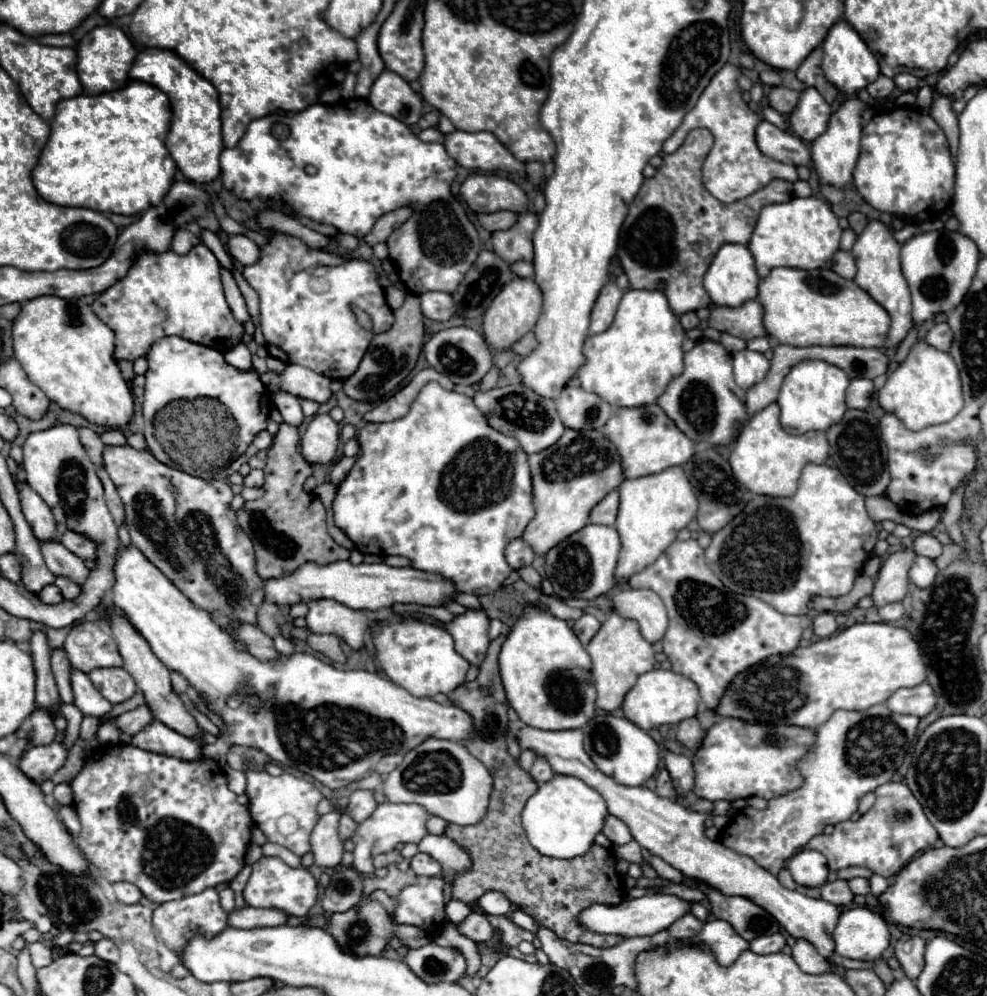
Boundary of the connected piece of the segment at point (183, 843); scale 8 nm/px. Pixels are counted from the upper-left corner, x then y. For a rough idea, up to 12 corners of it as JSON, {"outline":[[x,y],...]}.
{"outline":[[88,757],[76,843],[166,903],[230,883],[254,821],[210,759]]}

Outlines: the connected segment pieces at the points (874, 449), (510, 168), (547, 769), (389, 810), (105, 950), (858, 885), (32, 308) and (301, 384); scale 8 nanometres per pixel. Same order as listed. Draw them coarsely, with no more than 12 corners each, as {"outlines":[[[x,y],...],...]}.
{"outlines":[[[848,409],[828,429],[836,467],[864,497],[886,493],[878,419]],[[490,131],[446,135],[448,155],[466,169],[526,177]],[[536,757],[530,775],[536,783],[554,777],[544,757]],[[380,803],[358,825],[354,869],[428,835],[420,805]],[[110,939],[94,943],[100,959],[118,963],[118,949]],[[856,877],[848,885],[854,895],[868,895],[868,879]],[[82,299],[26,301],[14,355],[58,407],[132,421],[114,331]],[[288,365],[282,375],[264,373],[270,389],[326,403],[330,379],[302,365]]]}

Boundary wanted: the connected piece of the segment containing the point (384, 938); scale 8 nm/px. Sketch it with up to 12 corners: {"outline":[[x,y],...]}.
{"outline":[[374,891],[330,917],[344,953],[380,957],[390,939],[430,943],[414,925],[394,925],[394,901]]}

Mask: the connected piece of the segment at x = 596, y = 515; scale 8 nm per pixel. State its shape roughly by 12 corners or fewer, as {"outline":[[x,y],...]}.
{"outline":[[610,491],[592,511],[590,523],[614,525],[618,491]]}

